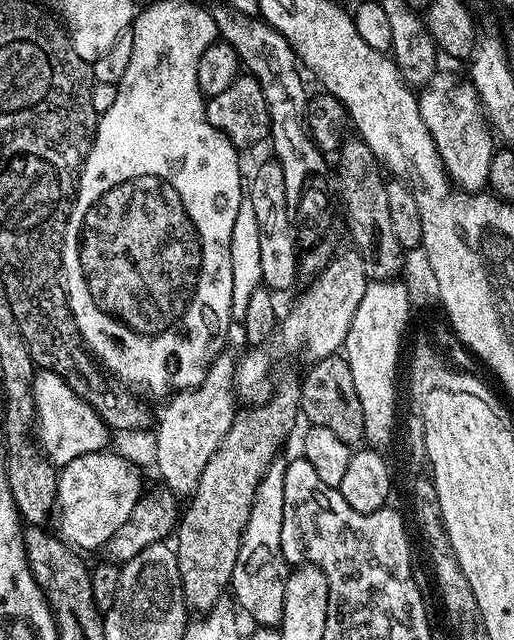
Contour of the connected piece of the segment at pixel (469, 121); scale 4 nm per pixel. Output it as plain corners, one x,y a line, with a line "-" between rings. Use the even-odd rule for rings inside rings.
445,69
438,70
433,80
420,92
417,104
435,141
446,175
460,190
477,193
489,181
495,135
485,118
485,108
481,106
476,88
464,74
461,75
452,75

